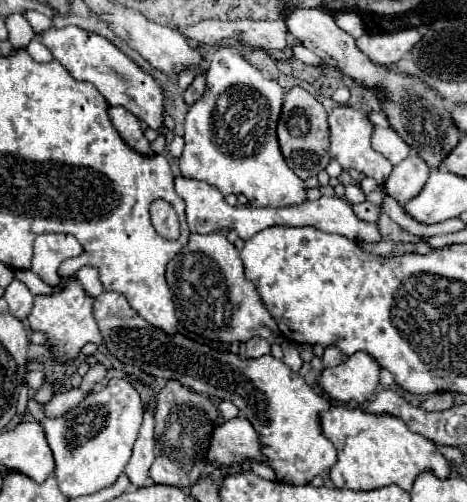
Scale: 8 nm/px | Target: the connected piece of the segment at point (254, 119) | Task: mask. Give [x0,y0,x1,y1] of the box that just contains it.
[179,48,307,207]

